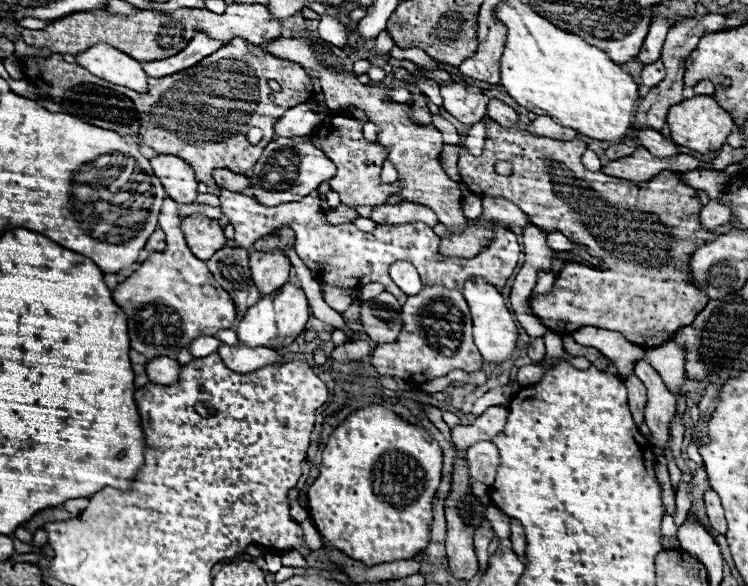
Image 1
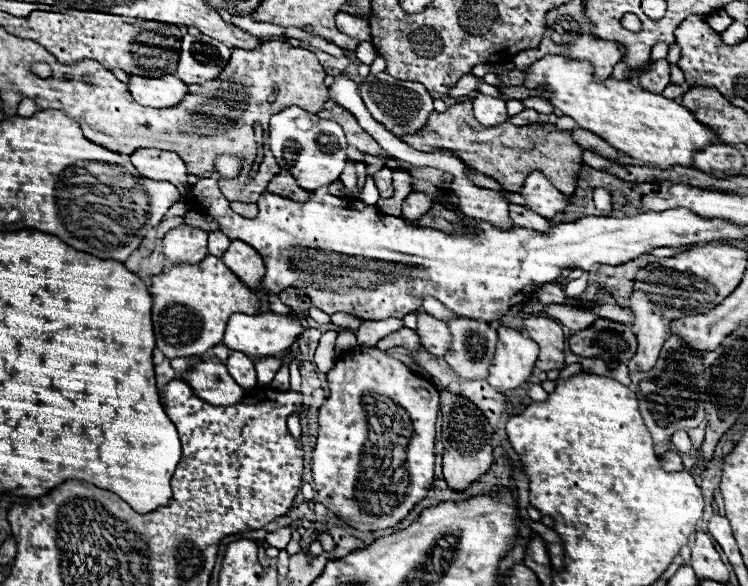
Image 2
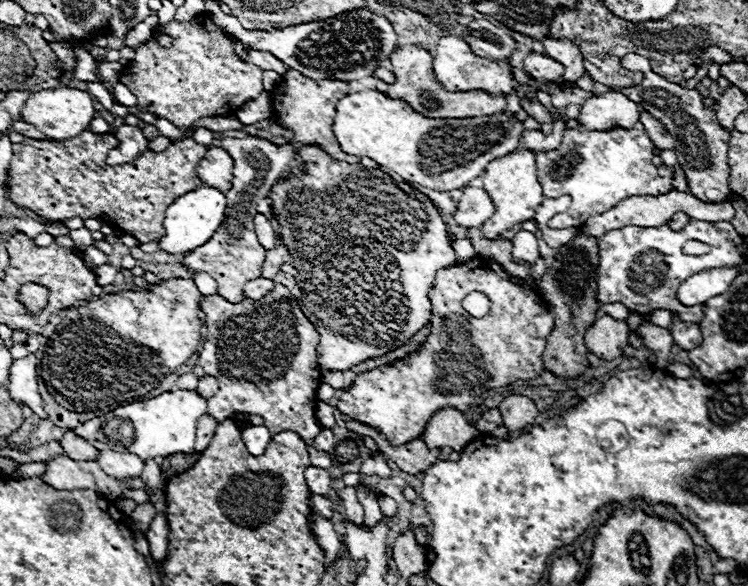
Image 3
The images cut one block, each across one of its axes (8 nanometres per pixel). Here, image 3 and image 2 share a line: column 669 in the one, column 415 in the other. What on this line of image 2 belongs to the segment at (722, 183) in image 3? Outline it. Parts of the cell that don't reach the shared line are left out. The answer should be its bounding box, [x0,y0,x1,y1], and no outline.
[360,72,434,136]

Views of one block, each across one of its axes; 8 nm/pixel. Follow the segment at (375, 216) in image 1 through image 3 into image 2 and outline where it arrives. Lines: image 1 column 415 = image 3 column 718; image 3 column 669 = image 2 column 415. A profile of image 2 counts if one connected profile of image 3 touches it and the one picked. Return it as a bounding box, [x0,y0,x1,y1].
[402,192,432,222]

